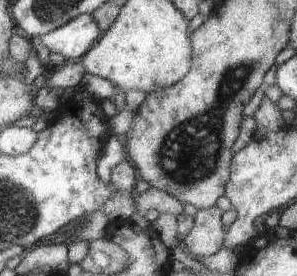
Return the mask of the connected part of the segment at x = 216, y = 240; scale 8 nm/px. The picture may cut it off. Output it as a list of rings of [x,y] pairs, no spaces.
[[[218,207],[198,209],[194,218],[194,228],[182,240],[185,254],[198,259],[216,254],[225,239],[222,212]]]

